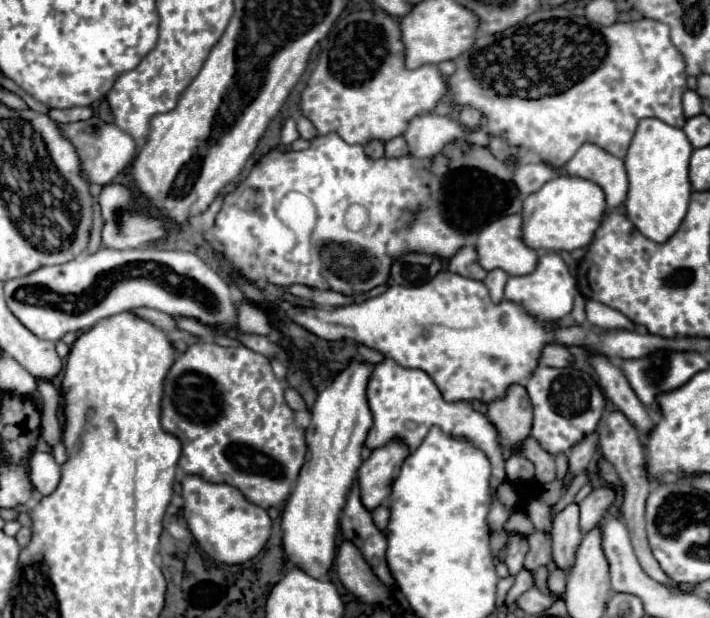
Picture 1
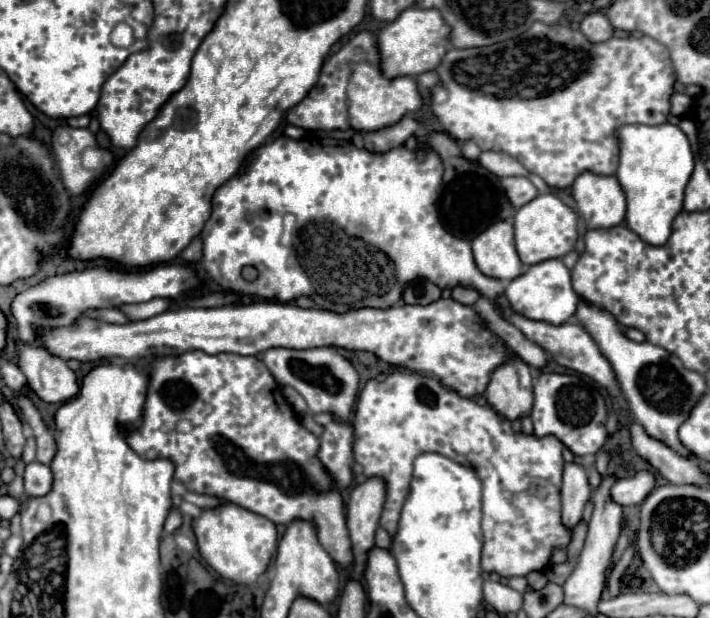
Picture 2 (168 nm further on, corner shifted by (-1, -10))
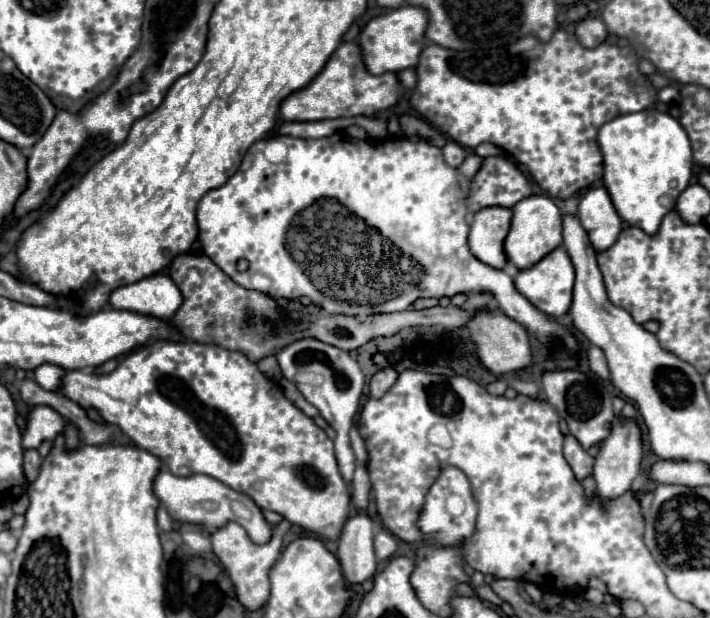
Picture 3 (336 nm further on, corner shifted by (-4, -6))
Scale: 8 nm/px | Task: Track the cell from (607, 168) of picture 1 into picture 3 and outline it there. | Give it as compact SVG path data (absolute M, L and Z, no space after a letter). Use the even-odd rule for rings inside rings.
M604 187L590 189L578 205L578 217L588 233L592 247L600 253L612 247L622 231L622 221Z

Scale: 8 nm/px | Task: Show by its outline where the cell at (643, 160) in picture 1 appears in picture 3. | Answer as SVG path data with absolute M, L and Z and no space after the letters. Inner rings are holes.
M638 111L620 115L604 123L598 131L602 153L602 183L622 221L654 235L668 211L674 209L678 195L692 179L692 149L682 125L662 111Z

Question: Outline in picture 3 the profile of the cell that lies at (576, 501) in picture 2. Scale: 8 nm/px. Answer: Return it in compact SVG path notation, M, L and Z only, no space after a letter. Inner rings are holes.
M566 435L564 437L564 457L570 463L572 471L576 473L576 477L582 481L584 477L592 475L592 465L594 465L594 457L590 457L590 453L580 447L578 439L574 435Z

